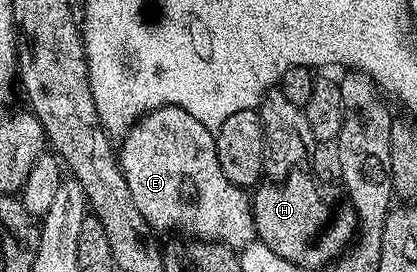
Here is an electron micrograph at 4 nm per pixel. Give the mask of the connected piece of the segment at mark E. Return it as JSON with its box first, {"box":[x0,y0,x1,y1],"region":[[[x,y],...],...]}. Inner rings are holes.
{"box":[116,106,256,248],"region":[[[162,106],[134,123],[123,137],[127,138],[122,146],[120,142],[116,157],[124,180],[128,180],[128,192],[132,192],[136,208],[140,208],[140,216],[148,220],[154,231],[165,235],[175,230],[178,234],[194,234],[190,236],[204,242],[222,242],[225,246],[241,248],[256,238],[254,203],[251,195],[243,187],[232,184],[222,171],[214,136],[211,127],[200,124],[200,120],[184,112],[184,108]]]}

